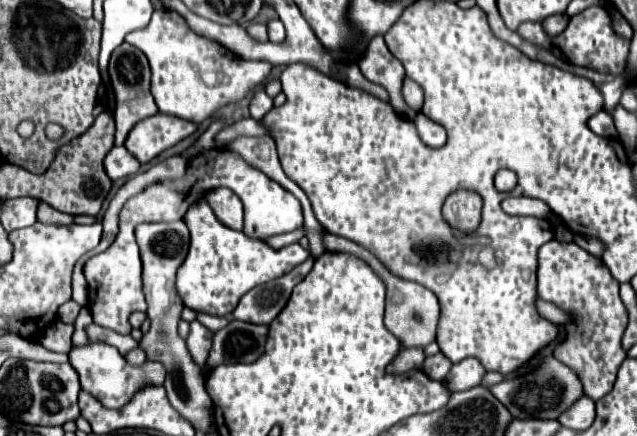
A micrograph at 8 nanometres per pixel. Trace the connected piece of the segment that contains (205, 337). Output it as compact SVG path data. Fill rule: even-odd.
M199 321L191 323L191 333L187 337L187 347L193 355L193 361L201 367L203 375L209 373L207 369L207 357L211 351L211 341L213 341L213 331L203 327Z

